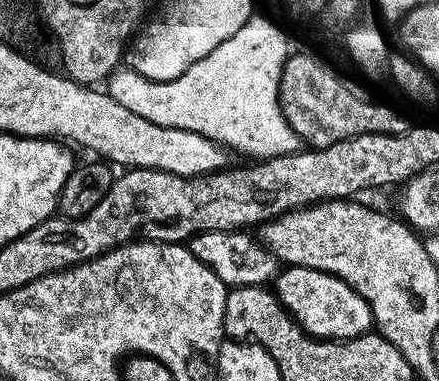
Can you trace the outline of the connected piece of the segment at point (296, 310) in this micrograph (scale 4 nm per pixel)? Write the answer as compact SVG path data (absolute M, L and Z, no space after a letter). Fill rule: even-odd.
M291 265L277 274L272 285L278 301L290 312L291 317L301 325L303 331L319 339L351 341L371 332L374 316L368 303L348 283L324 271Z

